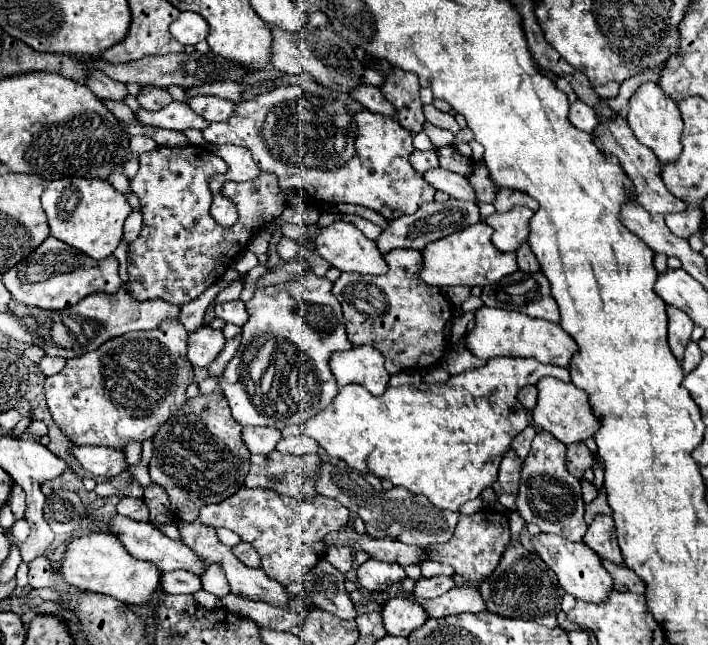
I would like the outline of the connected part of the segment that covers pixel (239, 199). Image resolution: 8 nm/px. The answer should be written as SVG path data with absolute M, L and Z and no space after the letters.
M188 145L188 147L158 147L154 151L146 151L138 155L138 159L140 159L140 169L136 177L130 179L130 187L142 203L144 227L140 237L128 247L130 251L128 273L130 273L130 279L134 281L134 283L128 283L128 289L138 301L162 297L162 299L168 299L170 303L184 305L196 299L202 291L206 291L212 283L216 283L228 267L232 267L234 259L246 249L246 241L250 241L250 237L254 237L262 227L266 227L270 221L280 217L280 213L284 211L286 197L276 183L276 175L262 173L258 179L246 181L246 183L226 181L220 191L236 205L240 217L232 227L222 227L210 215L210 205L214 197L210 191L210 179L216 173L228 171L228 165L218 155L214 155L210 149Z

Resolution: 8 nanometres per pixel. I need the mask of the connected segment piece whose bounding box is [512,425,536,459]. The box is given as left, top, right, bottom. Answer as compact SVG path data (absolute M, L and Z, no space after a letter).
M530 425L530 427L526 427L526 431L522 431L522 433L518 433L518 435L514 437L512 449L518 453L520 459L526 459L526 455L530 453L530 443L532 443L534 435L536 435L536 429Z

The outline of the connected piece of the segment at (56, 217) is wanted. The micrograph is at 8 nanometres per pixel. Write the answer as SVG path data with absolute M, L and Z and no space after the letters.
M58 179L42 193L42 207L48 215L52 235L92 259L106 259L122 241L122 227L132 213L128 199L108 181L100 179Z

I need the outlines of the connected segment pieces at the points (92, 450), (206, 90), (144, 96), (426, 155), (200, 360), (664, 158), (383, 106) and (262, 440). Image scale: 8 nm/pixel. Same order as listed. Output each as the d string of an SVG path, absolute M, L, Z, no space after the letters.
M70 447L72 457L94 477L114 477L126 469L124 453L110 447Z
M222 81L222 83L210 83L210 85L202 85L202 87L192 87L186 89L186 97L196 97L196 95L218 95L218 97L226 97L230 101L238 101L240 99L240 91L248 89L250 85L238 85L232 81Z
M144 87L144 91L138 95L138 103L142 105L142 109L148 111L160 111L164 109L168 103L172 103L172 97L166 89L154 89L154 87Z
M414 151L410 155L410 163L420 175L424 175L426 171L438 167L438 157L436 157L436 151Z
M200 327L196 333L188 335L188 361L194 367L210 367L210 363L224 349L226 339L222 331L212 327Z
M646 83L632 95L630 113L628 113L626 121L632 129L632 133L636 135L636 139L642 145L646 145L648 149L652 149L662 165L674 163L680 157L680 153L682 153L682 145L680 145L682 117L680 117L676 103L672 103L672 99L662 95L658 83Z
M364 87L364 91L356 91L356 95L352 97L356 99L358 103L362 103L366 109L378 113L378 115L384 115L384 117L396 117L396 107L380 93L378 87Z
M244 427L242 439L250 453L272 453L282 439L282 433L274 427Z

